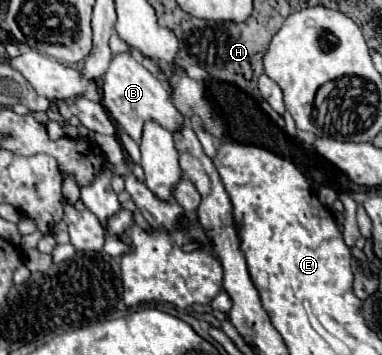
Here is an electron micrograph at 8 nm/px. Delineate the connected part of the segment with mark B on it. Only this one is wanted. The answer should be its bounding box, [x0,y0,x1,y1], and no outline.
[101,54,185,144]

